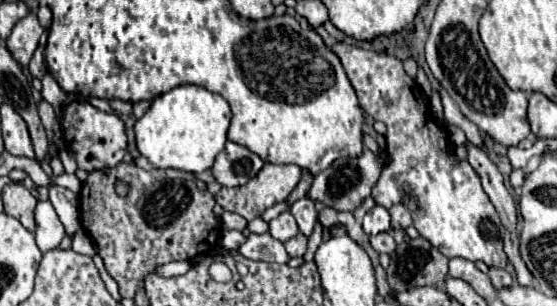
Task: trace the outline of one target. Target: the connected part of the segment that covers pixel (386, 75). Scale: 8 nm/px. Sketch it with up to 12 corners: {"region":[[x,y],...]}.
{"region":[[337,43],[387,125],[373,187],[443,255],[505,267],[499,213],[387,53]]}

